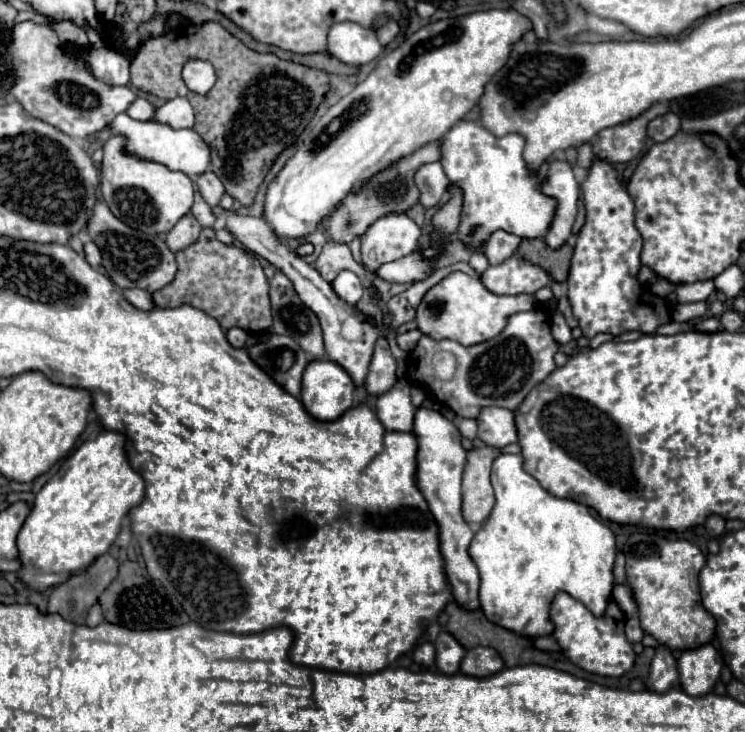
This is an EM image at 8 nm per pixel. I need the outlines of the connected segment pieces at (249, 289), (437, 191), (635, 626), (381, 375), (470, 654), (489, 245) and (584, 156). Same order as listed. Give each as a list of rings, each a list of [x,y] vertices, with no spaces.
[[[202,228],[198,242],[194,242],[192,246],[180,250],[180,254],[176,254],[176,262],[178,262],[178,274],[176,274],[174,282],[164,286],[164,290],[158,290],[158,292],[152,294],[154,304],[158,308],[178,308],[178,306],[190,304],[190,306],[210,314],[212,318],[216,318],[224,332],[238,326],[238,328],[242,328],[242,330],[246,330],[250,334],[264,334],[264,332],[268,332],[272,328],[268,278],[266,278],[266,274],[262,270],[260,260],[252,252],[246,252],[240,246],[226,246],[216,238],[216,232],[212,228]]]
[[[440,162],[422,166],[416,172],[416,184],[420,186],[420,202],[426,208],[438,206],[438,202],[442,200],[442,194],[450,186],[450,182],[448,182],[448,178],[446,178]]]
[[[638,616],[630,618],[630,620],[626,622],[626,638],[634,644],[634,642],[642,642],[642,636],[644,636],[644,630],[642,630],[642,626],[640,626]]]
[[[380,336],[374,346],[374,356],[370,362],[370,370],[364,382],[364,388],[370,396],[380,396],[384,390],[390,390],[396,384],[396,360],[390,352],[388,340]]]
[[[476,646],[468,650],[460,668],[462,674],[474,676],[474,678],[486,678],[500,670],[504,670],[504,662],[500,654],[494,648],[486,648],[486,646]]]
[[[496,230],[496,234],[492,234],[486,244],[484,244],[484,254],[488,258],[490,264],[500,264],[504,260],[508,260],[520,246],[520,238],[516,238],[514,234]]]
[[[584,142],[584,144],[580,144],[580,148],[578,148],[578,164],[580,166],[584,166],[584,168],[588,168],[590,166],[590,162],[592,162],[592,142]]]

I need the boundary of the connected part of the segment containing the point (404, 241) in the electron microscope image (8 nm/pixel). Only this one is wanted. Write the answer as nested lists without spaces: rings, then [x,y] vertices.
[[[388,214],[376,220],[362,238],[362,260],[368,272],[412,254],[420,246],[422,230],[406,214]]]

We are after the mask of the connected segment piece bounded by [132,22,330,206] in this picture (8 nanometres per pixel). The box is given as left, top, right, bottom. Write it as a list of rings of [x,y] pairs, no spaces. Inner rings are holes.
[[[206,22],[200,26],[188,26],[184,30],[168,32],[164,36],[146,40],[138,50],[136,58],[132,60],[132,86],[142,92],[154,94],[162,100],[170,100],[176,96],[188,98],[196,110],[196,132],[204,138],[204,142],[208,142],[212,150],[210,170],[222,180],[226,192],[234,200],[238,200],[242,206],[252,206],[254,196],[258,194],[276,158],[284,152],[286,146],[294,144],[296,138],[302,134],[302,130],[310,124],[318,104],[322,102],[322,98],[330,88],[330,76],[322,70],[280,60],[274,54],[258,54],[254,50],[248,50],[238,38],[226,32],[218,22]],[[188,58],[204,58],[216,66],[218,82],[212,88],[212,94],[200,98],[200,94],[192,94],[190,90],[186,90],[180,78],[180,70]]]

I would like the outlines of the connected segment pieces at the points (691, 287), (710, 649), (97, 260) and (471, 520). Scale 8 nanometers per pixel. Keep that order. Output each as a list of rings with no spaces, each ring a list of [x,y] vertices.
[[[704,280],[704,282],[692,282],[692,284],[680,284],[676,288],[676,298],[680,304],[692,304],[700,300],[708,300],[708,296],[714,292],[714,282]]]
[[[712,644],[696,650],[684,650],[678,658],[680,688],[686,694],[700,696],[712,692],[722,670],[722,656]]]
[[[88,242],[84,244],[84,254],[86,254],[86,260],[92,268],[100,268],[102,264],[102,254],[100,254],[100,248],[94,244],[94,242]]]
[[[520,444],[504,448],[480,446],[468,452],[466,470],[462,476],[462,516],[468,524],[476,526],[484,522],[494,508],[494,488],[490,482],[492,464],[502,454],[520,454]]]

